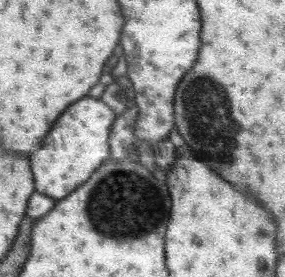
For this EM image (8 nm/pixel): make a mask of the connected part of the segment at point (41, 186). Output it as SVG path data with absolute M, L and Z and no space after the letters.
M83 98L69 106L69 112L60 116L53 124L49 136L45 136L47 152L33 152L36 192L64 199L81 186L107 159L110 158L109 135L116 114L101 99Z

